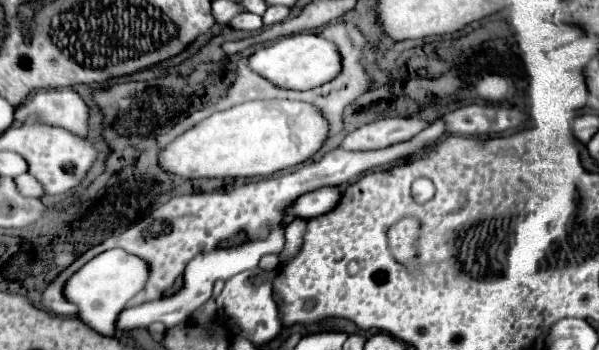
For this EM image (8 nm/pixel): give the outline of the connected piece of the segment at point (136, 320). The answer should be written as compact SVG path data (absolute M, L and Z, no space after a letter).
M279 222L279 224L273 224L269 228L269 234L265 238L247 238L243 244L237 244L237 246L231 246L231 248L215 248L211 252L199 254L185 268L185 286L183 286L183 290L179 290L175 296L161 298L159 302L149 302L149 304L143 304L143 306L137 306L137 308L129 308L129 310L121 312L121 316L117 320L117 328L123 330L123 332L129 332L129 330L137 330L137 328L147 328L153 322L163 322L167 328L179 326L185 320L189 320L189 316L201 304L205 304L211 298L213 286L215 286L217 280L229 280L229 278L233 278L239 272L257 268L259 260L265 254L279 256L283 252L283 246L285 246L285 226Z

